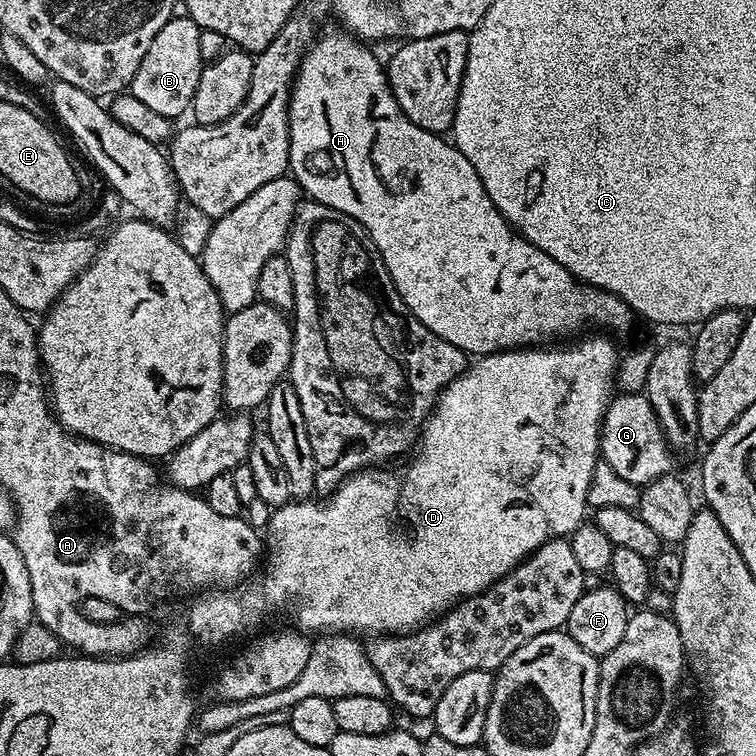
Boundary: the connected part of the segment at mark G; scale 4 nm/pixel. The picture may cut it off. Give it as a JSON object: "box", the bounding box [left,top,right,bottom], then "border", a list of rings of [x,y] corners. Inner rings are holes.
{"box":[600,394,674,487],"border":[[[643,394],[619,396],[609,400],[608,409],[604,411],[604,421],[600,425],[600,456],[626,482],[643,487],[654,478],[669,475],[673,471],[674,456],[648,397]]]}

